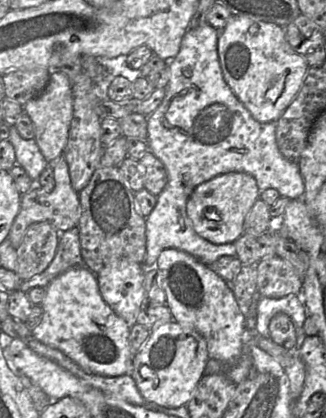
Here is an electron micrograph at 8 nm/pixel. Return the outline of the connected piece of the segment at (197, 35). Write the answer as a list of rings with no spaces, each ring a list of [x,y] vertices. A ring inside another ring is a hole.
[[[208,23],[187,30],[178,54],[168,63],[169,80],[165,87],[165,97],[148,116],[148,150],[166,167],[168,182],[157,196],[156,206],[146,217],[144,268],[156,267],[160,253],[167,248],[184,251],[207,265],[230,253],[231,243],[213,244],[199,236],[186,212],[187,201],[193,190],[218,175],[230,172],[248,173],[255,178],[260,192],[273,188],[280,196],[290,200],[303,199],[304,196],[304,181],[298,163],[286,159],[279,151],[276,122],[261,123],[255,120],[225,82],[218,56],[219,32]]]

